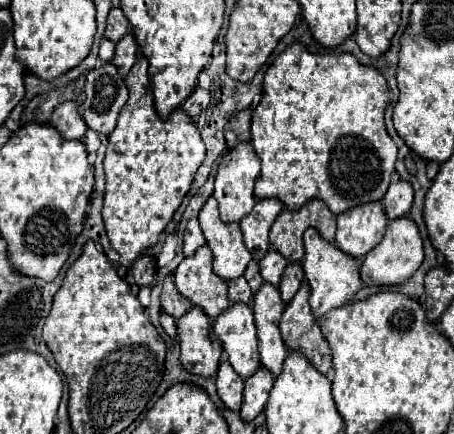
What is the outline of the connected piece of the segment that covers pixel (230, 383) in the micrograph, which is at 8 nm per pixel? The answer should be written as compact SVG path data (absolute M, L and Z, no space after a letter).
M222 361L216 373L216 387L218 395L224 401L224 405L232 411L238 411L242 405L242 389L244 389L244 379L232 369L230 361Z

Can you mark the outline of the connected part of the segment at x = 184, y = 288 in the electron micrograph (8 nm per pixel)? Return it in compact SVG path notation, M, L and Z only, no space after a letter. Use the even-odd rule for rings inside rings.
M202 245L194 255L186 257L174 271L178 291L188 297L194 305L202 307L210 319L216 319L228 309L228 283L212 271L212 251Z

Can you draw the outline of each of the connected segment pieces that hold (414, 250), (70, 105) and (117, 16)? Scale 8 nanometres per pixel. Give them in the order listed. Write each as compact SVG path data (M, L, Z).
M410 217L390 219L384 239L366 253L360 265L360 277L366 285L398 285L406 281L414 271L422 265L424 251L422 251L422 237L418 233L418 225L412 223Z
M64 101L56 105L50 123L60 131L60 135L64 135L64 139L82 139L88 129L84 119L80 117L76 101Z
M112 7L110 15L108 15L108 23L106 23L106 33L104 35L116 43L126 33L128 33L128 19L126 19L126 15L122 13L120 7Z

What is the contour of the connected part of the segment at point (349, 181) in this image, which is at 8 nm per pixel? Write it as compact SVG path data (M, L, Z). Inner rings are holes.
M302 43L290 45L268 67L268 71L264 75L264 85L262 85L262 101L252 111L252 145L256 149L256 155L262 161L262 171L260 171L260 179L256 179L254 195L258 199L278 197L282 203L286 203L288 209L300 209L306 201L318 197L318 199L326 201L330 211L336 215L350 209L350 207L356 207L360 203L382 199L388 185L390 185L390 175L394 171L394 163L396 163L396 155L398 155L398 147L386 131L386 123L384 123L386 107L388 107L388 83L376 67L360 65L352 53L310 53Z

